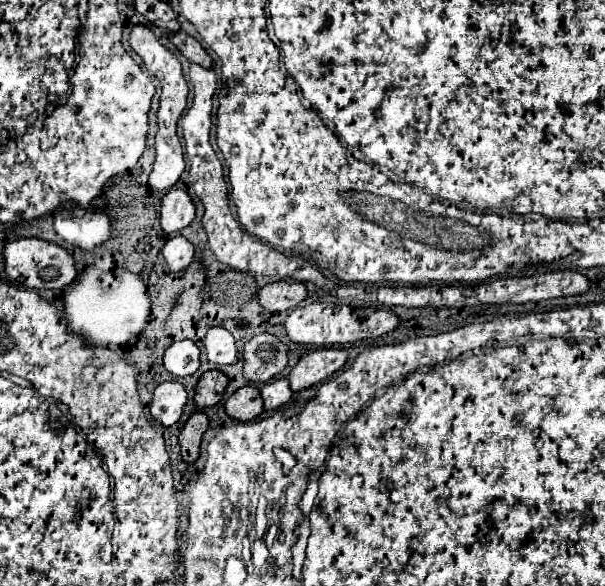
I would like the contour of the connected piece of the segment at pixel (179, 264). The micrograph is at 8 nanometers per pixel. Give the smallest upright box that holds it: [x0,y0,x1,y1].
[163,235,193,273]

